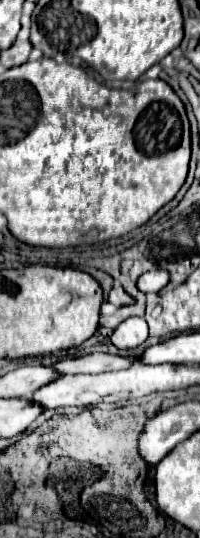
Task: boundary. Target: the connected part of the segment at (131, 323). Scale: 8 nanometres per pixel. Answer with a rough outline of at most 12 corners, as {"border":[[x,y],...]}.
{"border":[[126,318],[112,334],[118,350],[134,350],[148,338],[144,318]]}

